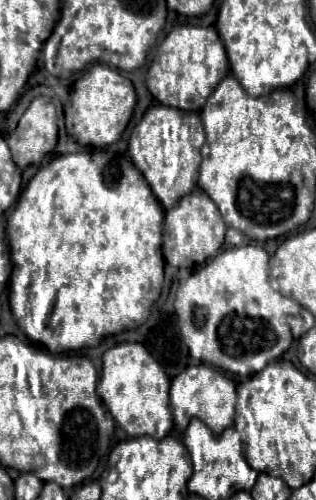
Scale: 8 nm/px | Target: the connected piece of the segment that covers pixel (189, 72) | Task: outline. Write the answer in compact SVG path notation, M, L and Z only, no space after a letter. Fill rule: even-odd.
M177 26L157 46L157 54L147 70L147 88L165 106L199 112L227 72L225 48L213 26Z

